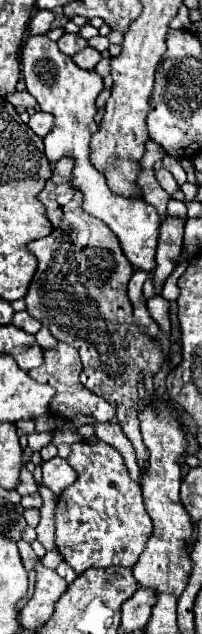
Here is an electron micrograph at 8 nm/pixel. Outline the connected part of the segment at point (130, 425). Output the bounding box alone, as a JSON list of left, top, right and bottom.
[25,159,163,473]

